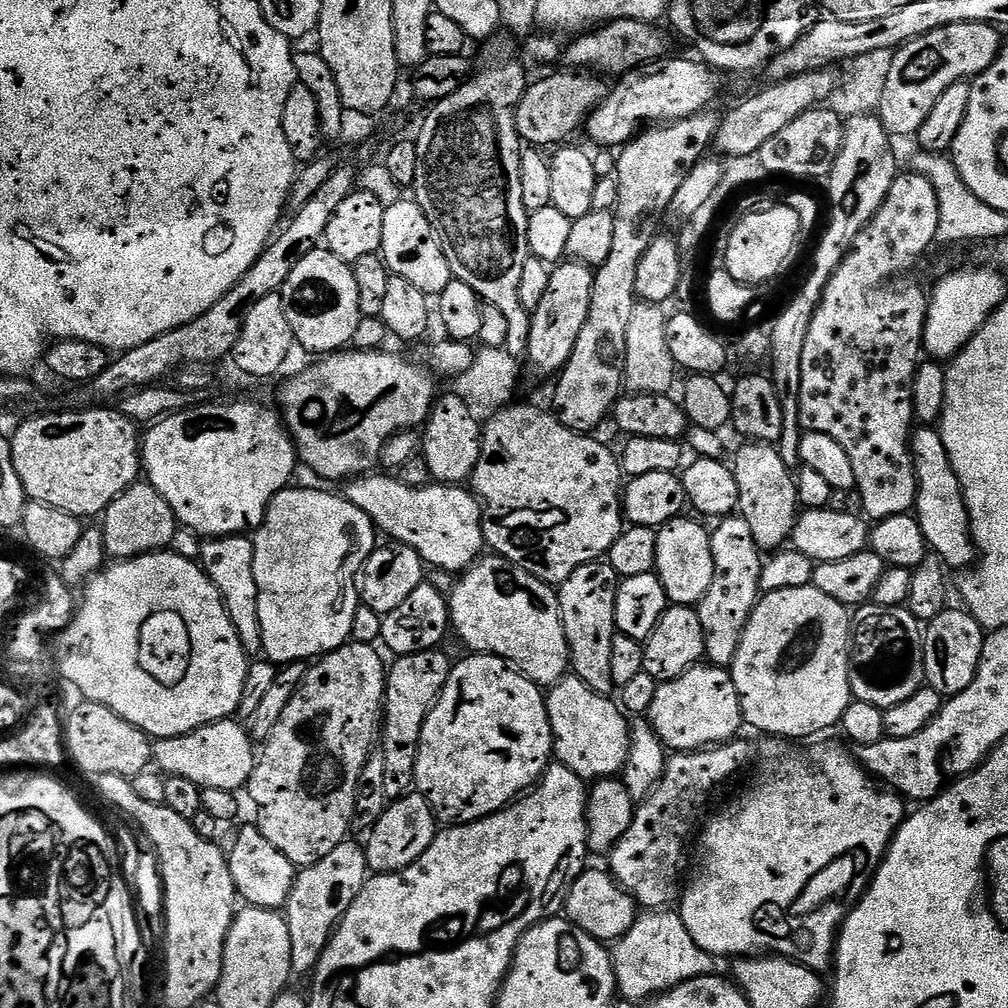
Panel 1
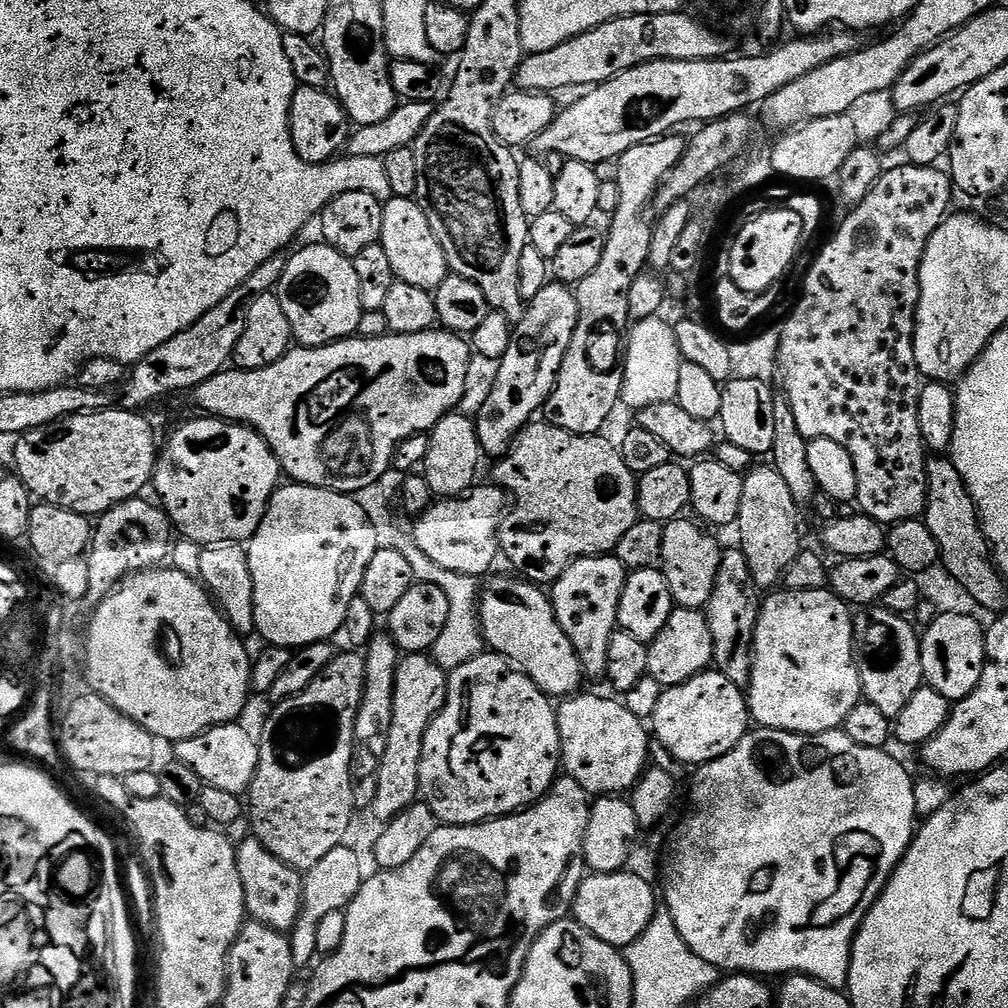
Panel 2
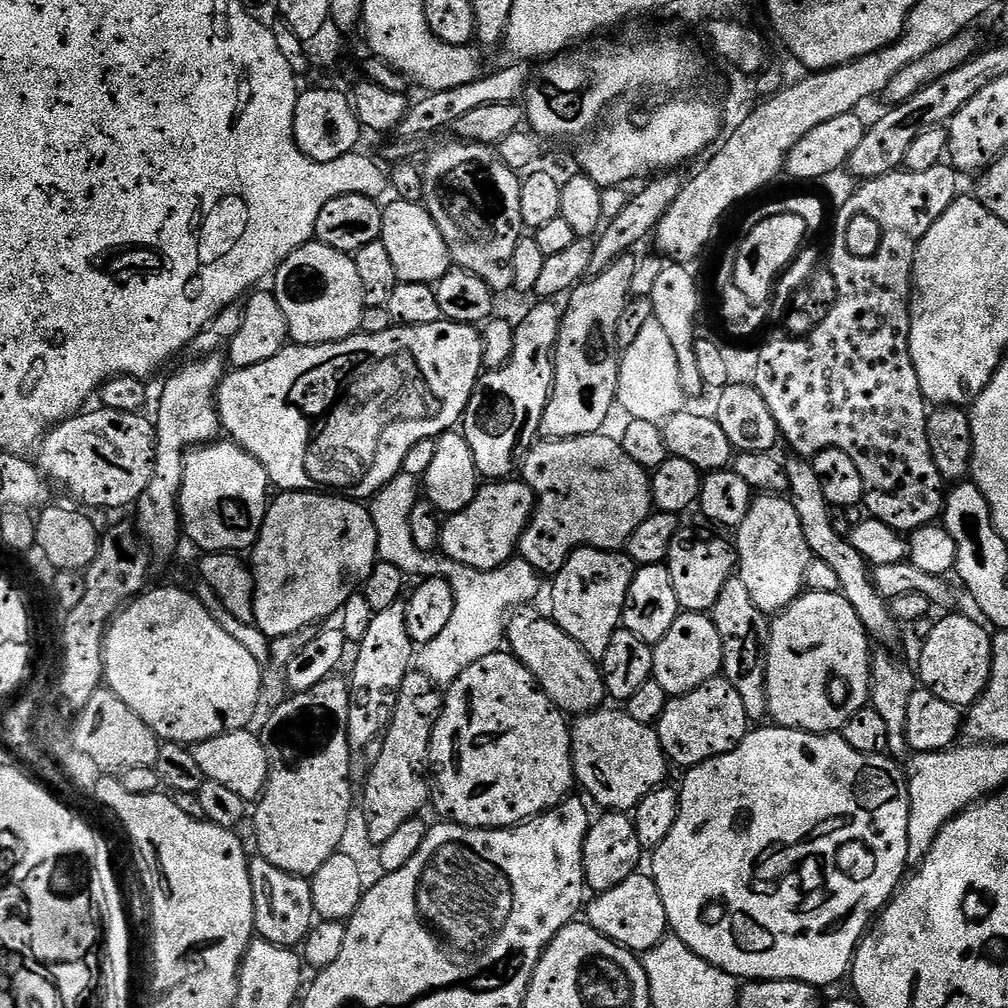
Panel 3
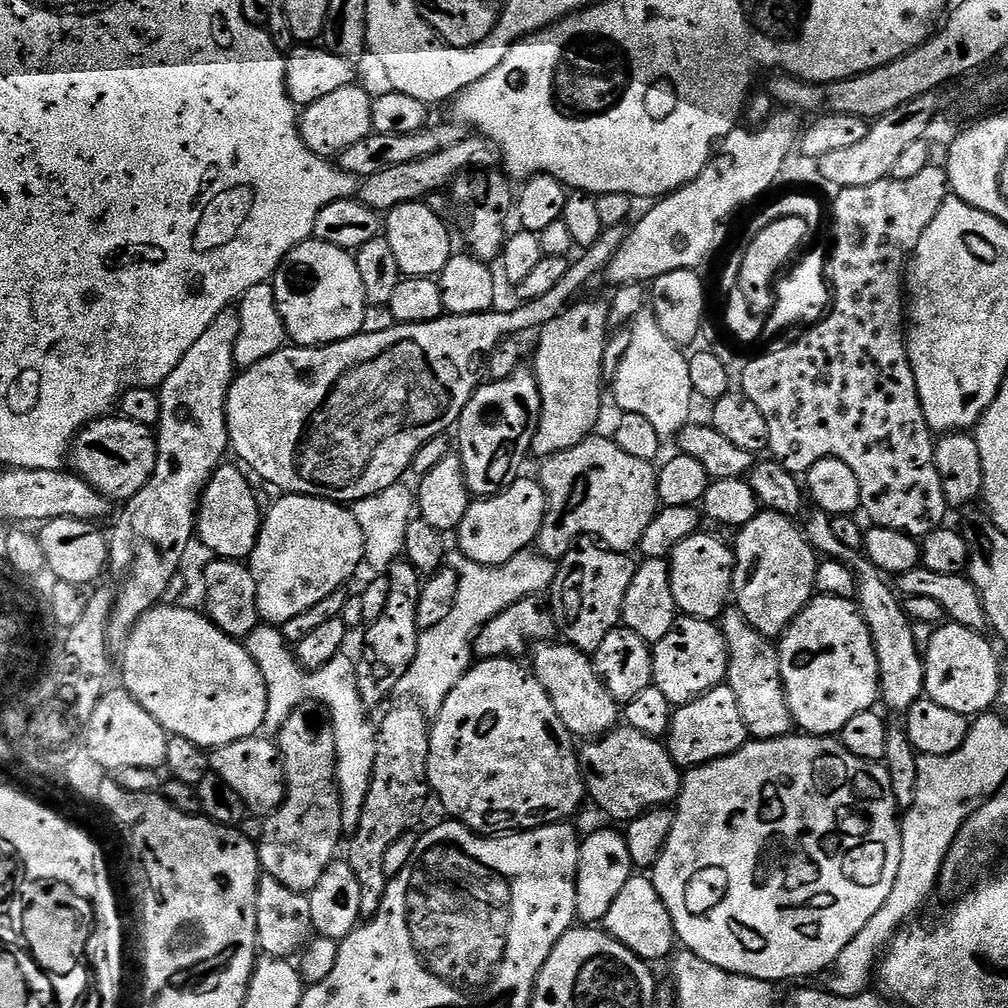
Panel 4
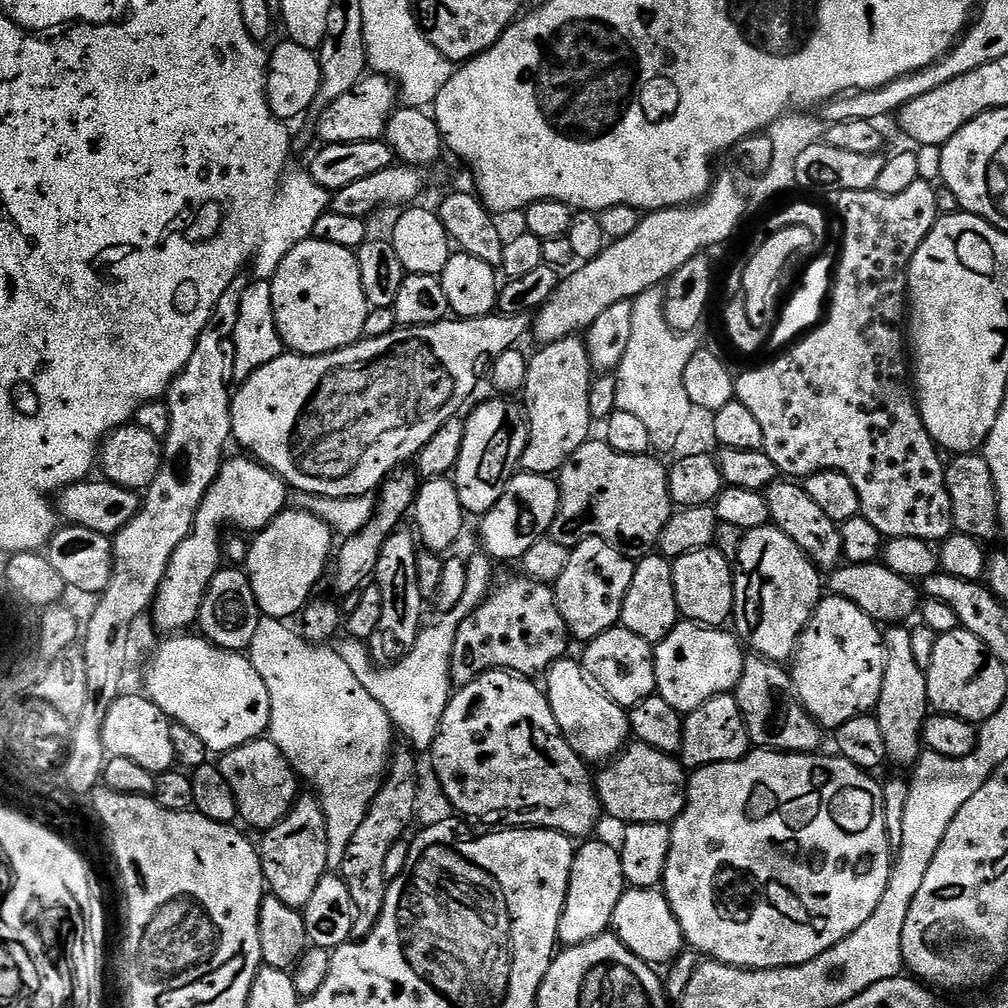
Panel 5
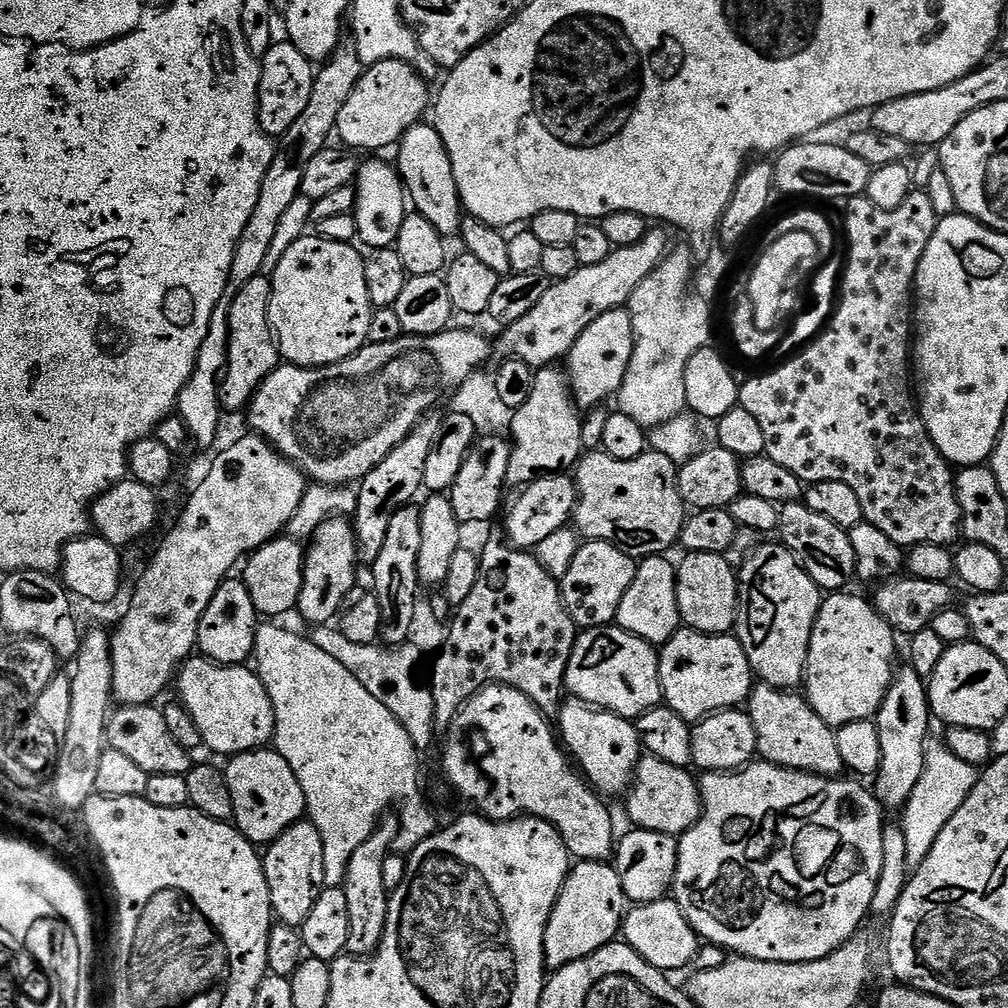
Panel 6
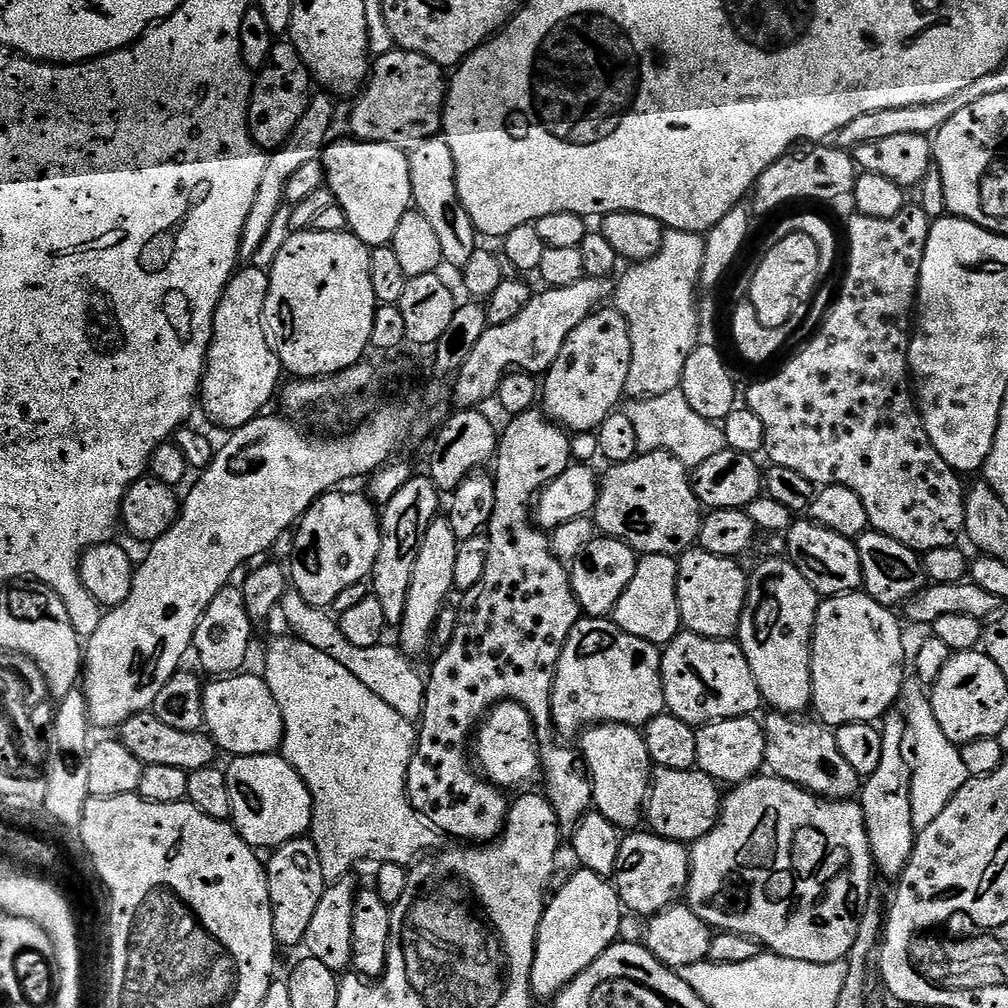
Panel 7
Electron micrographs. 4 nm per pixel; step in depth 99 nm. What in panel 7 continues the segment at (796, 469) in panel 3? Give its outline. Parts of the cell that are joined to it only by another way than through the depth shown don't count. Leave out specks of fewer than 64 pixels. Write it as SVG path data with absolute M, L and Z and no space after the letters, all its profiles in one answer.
M893 710L882 720L882 762L870 774L858 793L858 803L864 815L864 825L875 871L884 876L899 878L908 865L912 847L916 844L918 829L912 825L910 786L912 766L906 755L906 721L899 711Z

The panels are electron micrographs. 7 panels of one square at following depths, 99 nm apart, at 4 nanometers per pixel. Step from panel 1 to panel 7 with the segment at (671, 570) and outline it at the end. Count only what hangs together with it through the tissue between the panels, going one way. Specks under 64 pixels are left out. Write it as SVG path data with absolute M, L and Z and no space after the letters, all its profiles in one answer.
M693 546L681 552L678 566L678 606L680 622L687 631L711 640L730 640L740 631L740 619L748 597L749 573L739 568L735 559L727 560Z

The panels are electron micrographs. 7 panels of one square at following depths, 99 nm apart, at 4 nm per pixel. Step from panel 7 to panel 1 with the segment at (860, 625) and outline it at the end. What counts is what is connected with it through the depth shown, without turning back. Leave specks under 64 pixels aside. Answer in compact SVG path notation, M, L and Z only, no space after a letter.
M811 586L806 588L791 588L790 590L774 590L765 592L756 602L756 609L752 611L752 616L748 620L748 625L742 638L738 654L732 659L730 671L734 678L734 686L740 695L742 710L744 711L745 725L750 729L757 728L760 732L768 732L772 738L787 738L793 742L803 741L805 738L816 738L819 732L824 732L827 728L832 728L841 723L854 697L850 686L850 612L845 605L838 603L834 598L829 598L827 594L822 594L822 590Z

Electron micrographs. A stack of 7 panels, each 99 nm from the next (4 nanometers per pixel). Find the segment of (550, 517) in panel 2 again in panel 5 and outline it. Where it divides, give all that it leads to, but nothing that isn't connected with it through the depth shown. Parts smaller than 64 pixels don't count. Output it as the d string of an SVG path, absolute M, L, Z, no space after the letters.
M592 441L574 450L572 457L558 473L560 505L550 529L550 539L571 550L583 540L597 536L610 546L614 546L623 556L639 558L649 555L659 545L662 530L674 511L668 485L669 469L663 468L655 458L657 459L652 454L643 456L618 454L607 443Z

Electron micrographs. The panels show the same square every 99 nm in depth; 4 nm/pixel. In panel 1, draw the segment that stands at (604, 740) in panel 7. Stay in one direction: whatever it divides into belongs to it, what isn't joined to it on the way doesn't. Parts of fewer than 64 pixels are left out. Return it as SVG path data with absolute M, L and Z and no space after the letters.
M495 554L485 555L477 560L457 580L460 581L451 585L450 595L447 597L450 624L468 647L469 653L502 658L525 678L541 686L557 684L569 675L568 639L560 617L560 598L553 585L534 578L534 574L522 570L522 566L511 564L503 556Z

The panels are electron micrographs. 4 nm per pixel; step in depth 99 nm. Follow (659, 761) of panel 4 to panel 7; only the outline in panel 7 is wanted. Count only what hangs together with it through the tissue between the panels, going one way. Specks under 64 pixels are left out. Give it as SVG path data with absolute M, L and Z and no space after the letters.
M656 768L652 774L652 787L646 801L646 824L653 833L667 840L676 840L688 846L701 840L720 817L722 792L717 781L699 770L666 770Z

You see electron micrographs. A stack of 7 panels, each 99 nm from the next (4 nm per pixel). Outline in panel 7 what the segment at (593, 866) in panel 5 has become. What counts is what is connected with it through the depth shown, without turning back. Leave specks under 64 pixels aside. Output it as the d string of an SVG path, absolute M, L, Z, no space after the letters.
M580 868L554 892L544 905L536 935L534 966L530 970L532 995L537 1001L551 1001L559 996L571 980L578 978L610 945L620 940L620 896L605 877Z

